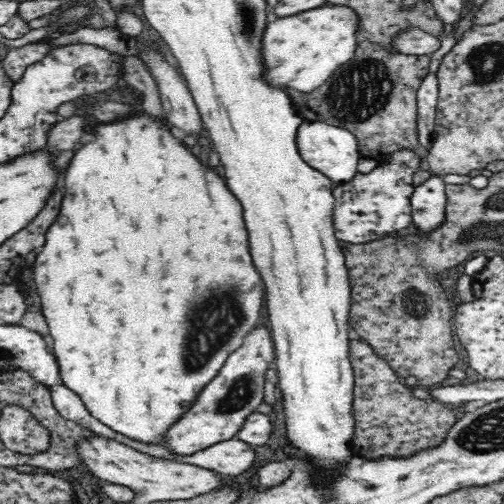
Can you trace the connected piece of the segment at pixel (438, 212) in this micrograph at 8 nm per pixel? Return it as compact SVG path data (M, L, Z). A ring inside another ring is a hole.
M434 176L426 180L422 186L414 188L414 194L410 196L410 208L412 208L412 226L414 230L432 232L444 222L444 210L448 204L446 194L446 182L440 176Z

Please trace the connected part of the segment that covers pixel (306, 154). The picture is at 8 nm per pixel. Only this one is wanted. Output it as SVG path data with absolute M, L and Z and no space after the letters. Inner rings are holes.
M306 120L298 128L296 142L298 142L298 150L302 154L302 160L306 164L310 164L312 168L316 168L318 172L326 174L334 184L346 184L358 174L356 166L358 166L358 160L362 158L362 154L358 148L358 138L350 130L344 130L340 126L332 126L326 122Z

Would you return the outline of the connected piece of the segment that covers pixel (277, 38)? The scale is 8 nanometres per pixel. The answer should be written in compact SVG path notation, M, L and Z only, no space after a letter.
M326 4L326 6L318 6L314 10L306 10L302 14L296 16L288 16L288 18L272 18L264 30L264 38L262 38L262 58L266 62L266 82L274 88L292 88L298 90L302 94L310 94L312 90L318 90L318 86L328 82L328 76L332 76L342 64L350 62L356 54L356 34L360 32L360 18L358 14L354 14L354 10L350 6L338 6L338 4Z

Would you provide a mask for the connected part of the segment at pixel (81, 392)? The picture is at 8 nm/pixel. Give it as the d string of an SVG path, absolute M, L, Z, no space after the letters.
M142 112L134 118L100 126L100 138L80 148L68 170L66 170L66 196L62 200L60 214L56 222L46 232L46 244L38 250L34 264L34 288L40 298L40 312L44 314L50 336L54 338L54 354L60 366L60 378L66 388L74 390L86 404L86 410L102 424L112 428L116 434L122 434L134 442L142 444L162 444L168 436L168 428L182 418L200 390L212 382L226 358L242 346L252 328L258 328L262 298L266 294L266 284L258 276L248 246L248 232L244 226L244 206L232 194L224 178L218 178L206 166L200 164L192 152L188 152L170 132L162 120L152 120Z

